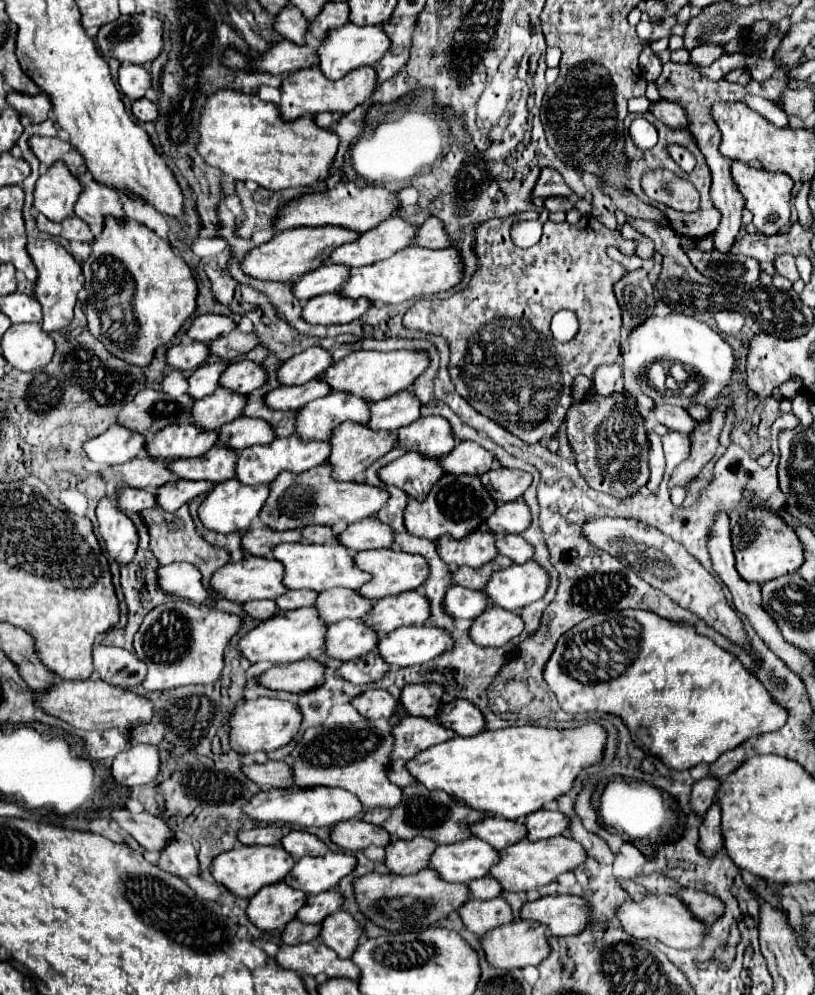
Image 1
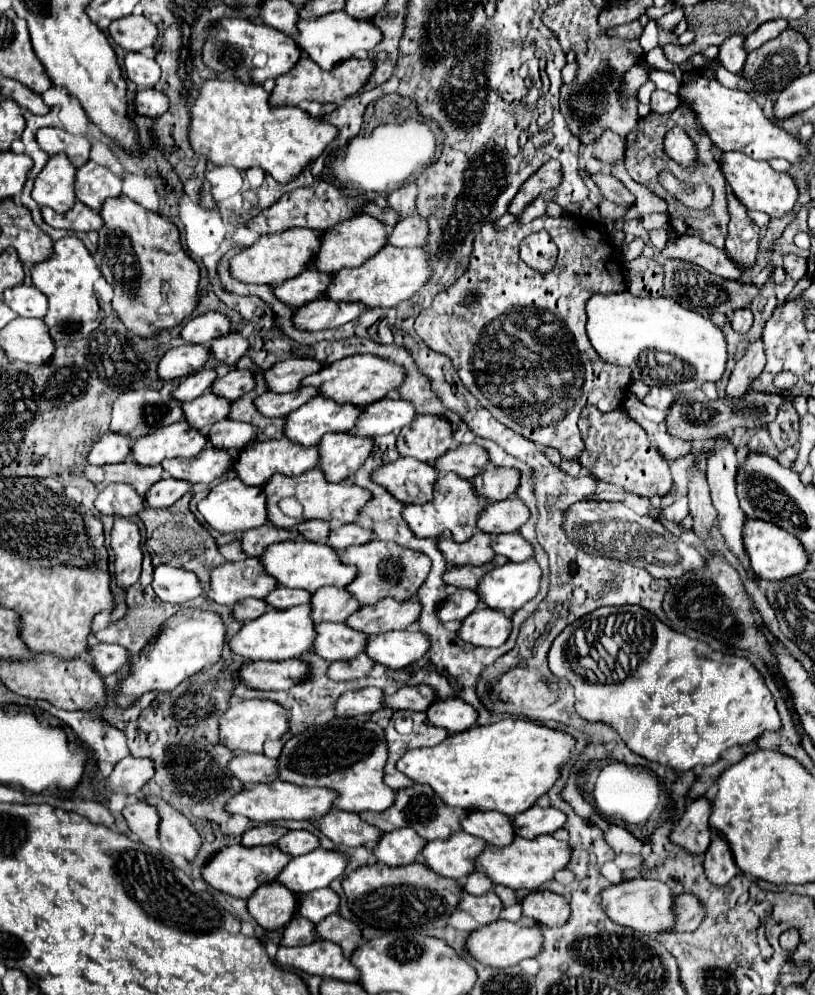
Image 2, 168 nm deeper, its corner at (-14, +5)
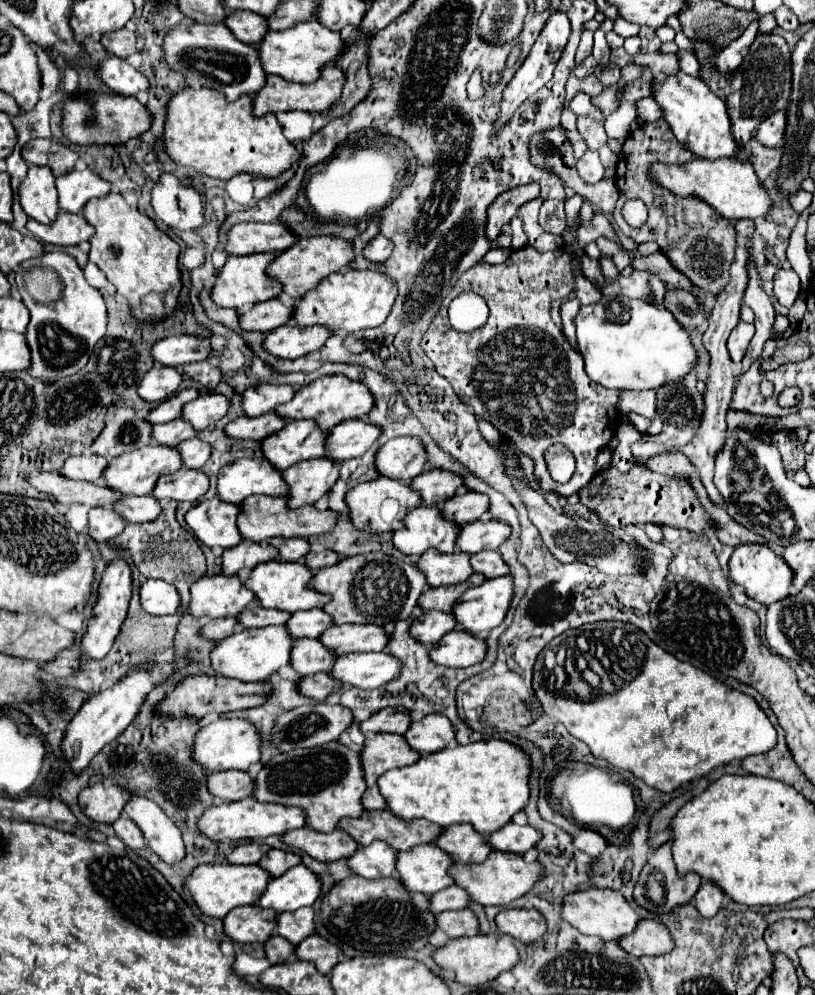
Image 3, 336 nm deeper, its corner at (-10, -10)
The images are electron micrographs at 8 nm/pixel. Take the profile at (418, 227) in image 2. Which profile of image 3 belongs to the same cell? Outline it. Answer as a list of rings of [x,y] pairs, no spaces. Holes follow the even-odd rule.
[[[378,234],[366,244],[364,258],[368,258],[370,262],[384,262],[392,254],[392,248],[394,248],[394,244],[390,240],[386,240],[382,234]]]

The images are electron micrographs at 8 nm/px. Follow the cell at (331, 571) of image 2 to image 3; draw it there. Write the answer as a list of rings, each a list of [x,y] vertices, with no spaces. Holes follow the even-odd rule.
[[[262,562],[258,564],[250,576],[242,582],[248,590],[252,590],[256,594],[256,600],[260,606],[264,608],[274,608],[274,610],[284,610],[284,612],[298,612],[298,610],[312,610],[312,608],[324,608],[326,602],[330,602],[330,596],[320,594],[320,592],[312,592],[306,588],[306,584],[310,582],[312,572],[310,568],[306,568],[304,564],[292,564],[292,562]]]

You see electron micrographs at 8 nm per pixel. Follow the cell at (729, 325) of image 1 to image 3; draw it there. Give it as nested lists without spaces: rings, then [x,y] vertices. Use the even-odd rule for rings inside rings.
[[[738,322],[738,326],[732,330],[730,338],[728,338],[728,352],[732,362],[740,362],[744,358],[744,352],[750,344],[754,336],[754,324],[746,324],[746,322]]]

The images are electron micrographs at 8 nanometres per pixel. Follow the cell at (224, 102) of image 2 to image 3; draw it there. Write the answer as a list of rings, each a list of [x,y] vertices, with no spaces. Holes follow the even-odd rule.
[[[184,88],[172,96],[172,100],[166,104],[166,124],[164,124],[164,150],[166,154],[182,166],[194,168],[200,174],[206,174],[210,178],[218,180],[230,180],[232,176],[240,172],[264,176],[264,178],[274,178],[288,170],[292,164],[296,164],[302,156],[302,152],[292,146],[284,134],[282,126],[276,120],[274,114],[268,116],[254,116],[252,114],[252,98],[250,96],[240,96],[234,102],[226,102],[224,94],[220,90],[212,88]]]

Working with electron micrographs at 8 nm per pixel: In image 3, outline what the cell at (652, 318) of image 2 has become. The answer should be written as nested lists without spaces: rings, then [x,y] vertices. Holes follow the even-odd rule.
[[[602,296],[596,304],[580,308],[580,312],[574,318],[574,326],[576,326],[578,350],[582,352],[586,364],[586,374],[590,376],[590,380],[602,384],[604,388],[658,390],[664,384],[680,382],[696,364],[696,352],[692,348],[688,332],[676,322],[676,318],[666,308],[646,304],[644,300],[632,300],[626,296],[624,298]]]

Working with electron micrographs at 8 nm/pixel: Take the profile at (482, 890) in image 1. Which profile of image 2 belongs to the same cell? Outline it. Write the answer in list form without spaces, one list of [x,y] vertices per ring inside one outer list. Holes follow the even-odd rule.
[[[476,871],[468,877],[468,881],[466,881],[466,885],[462,885],[462,889],[472,893],[472,895],[484,895],[484,893],[494,889],[494,883],[488,881],[488,877],[484,877],[484,873]]]

